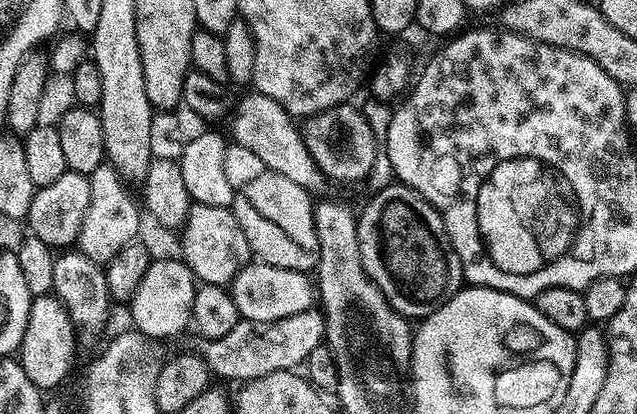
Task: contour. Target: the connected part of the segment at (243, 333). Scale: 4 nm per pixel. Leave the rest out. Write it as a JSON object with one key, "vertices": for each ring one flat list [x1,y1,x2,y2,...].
{"vertices":[[319,309,310,311,302,311,288,319,282,319,276,323,258,323,252,319,240,318,237,325,233,325,233,329,229,333,225,333,225,337,214,340,215,347,215,363,213,359,213,371,216,376,219,375,223,379,239,379,238,381,250,381,268,375,274,371,285,371,295,369,306,364,309,353,313,353,313,349,321,346,325,339,325,324,323,321,323,312]]}

